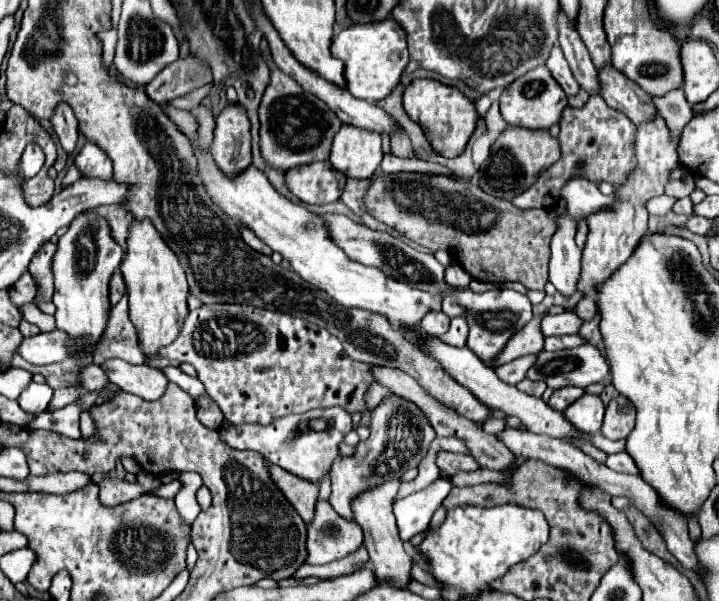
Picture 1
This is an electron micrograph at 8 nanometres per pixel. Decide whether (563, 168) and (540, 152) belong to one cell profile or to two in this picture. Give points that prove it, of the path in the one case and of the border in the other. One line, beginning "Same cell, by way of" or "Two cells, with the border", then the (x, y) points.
Two cells, with the border (511, 201), (532, 187), (539, 179), (539, 176), (560, 159), (561, 149), (557, 137)

